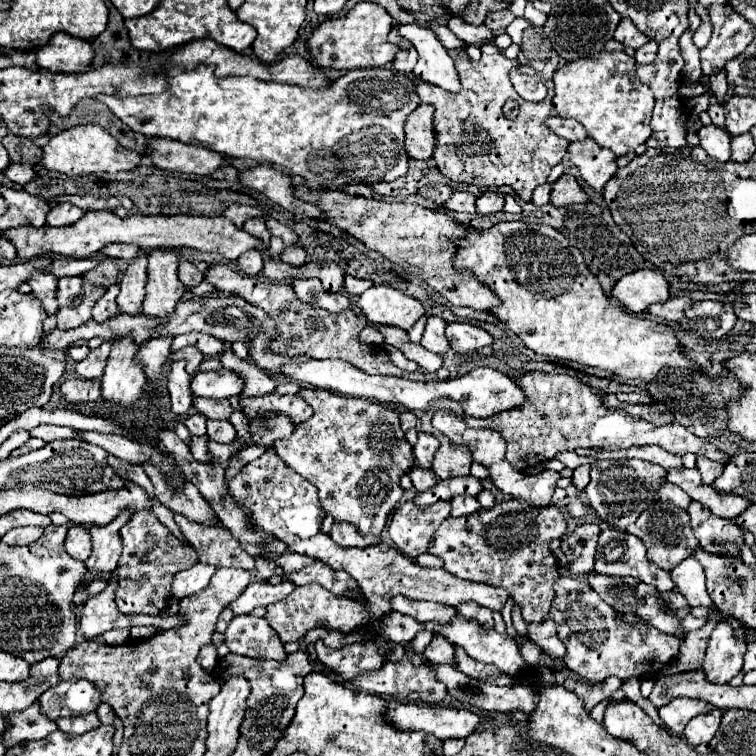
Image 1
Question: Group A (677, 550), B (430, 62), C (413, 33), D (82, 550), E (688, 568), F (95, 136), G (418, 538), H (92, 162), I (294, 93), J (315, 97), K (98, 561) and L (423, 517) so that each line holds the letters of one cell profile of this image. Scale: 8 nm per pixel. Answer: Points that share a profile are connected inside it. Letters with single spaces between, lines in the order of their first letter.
A
B C
D
E
F H
G L
I J
K

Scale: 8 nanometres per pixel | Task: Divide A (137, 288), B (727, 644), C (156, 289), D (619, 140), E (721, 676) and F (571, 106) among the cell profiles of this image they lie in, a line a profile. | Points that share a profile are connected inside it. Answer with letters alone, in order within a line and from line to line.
A
B E
C
D F

